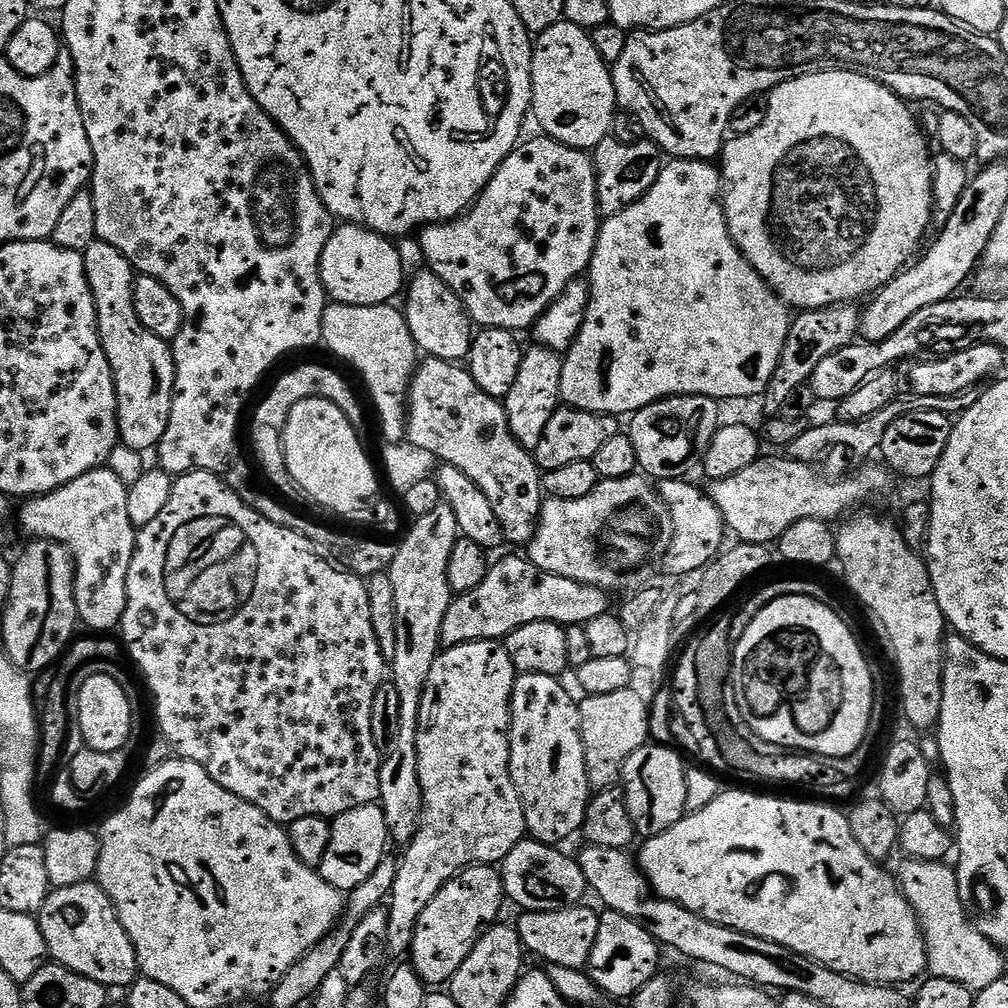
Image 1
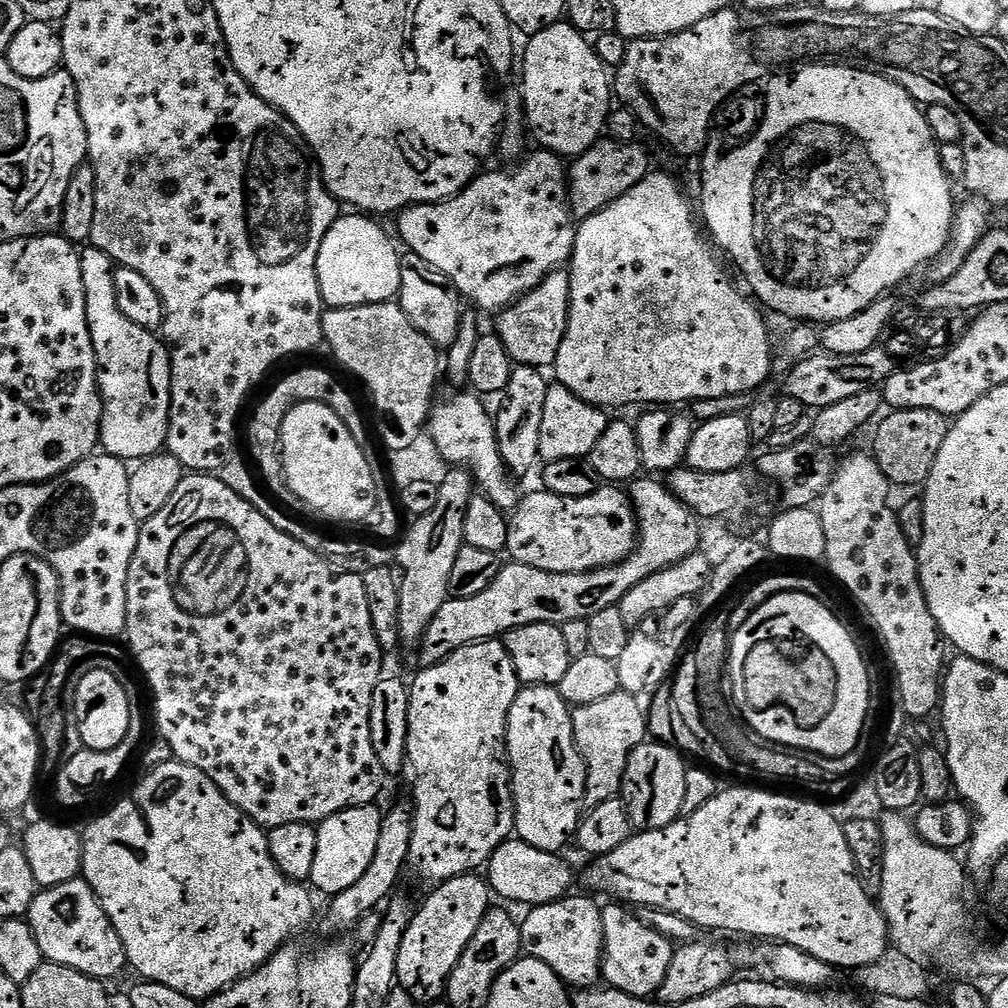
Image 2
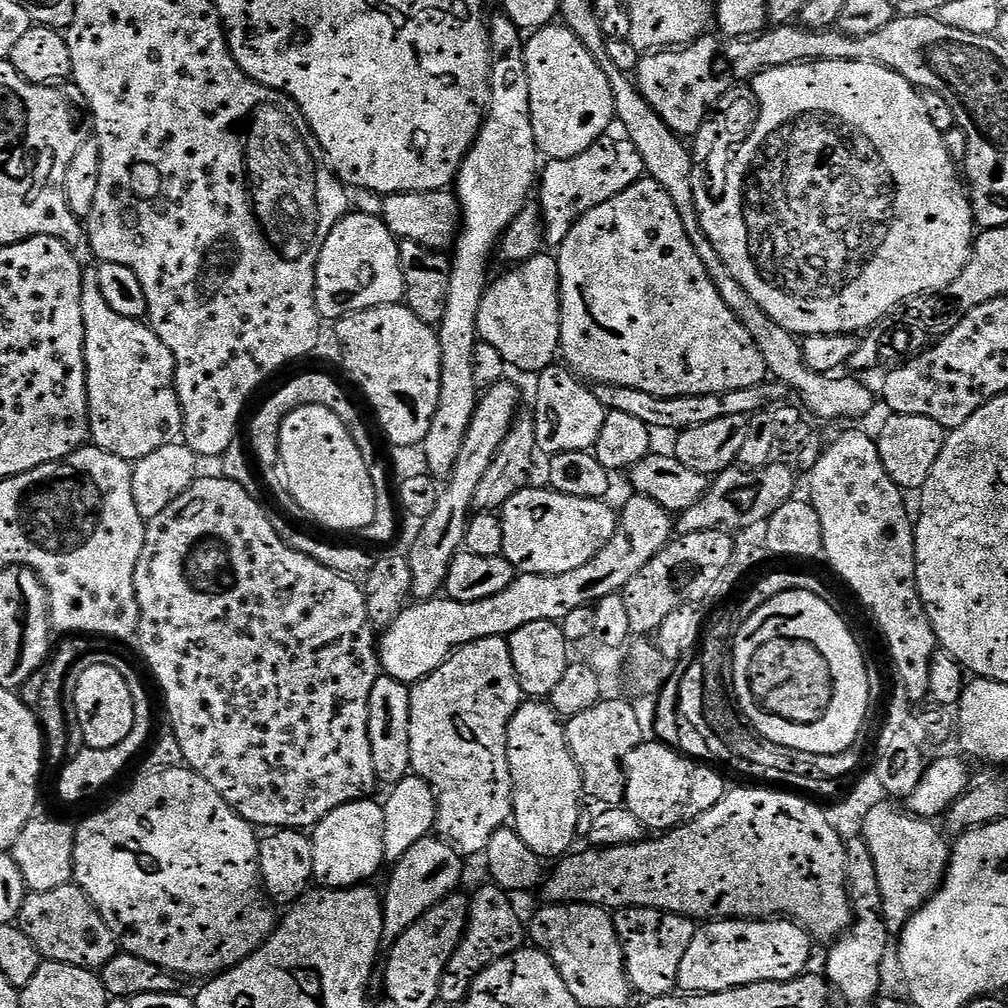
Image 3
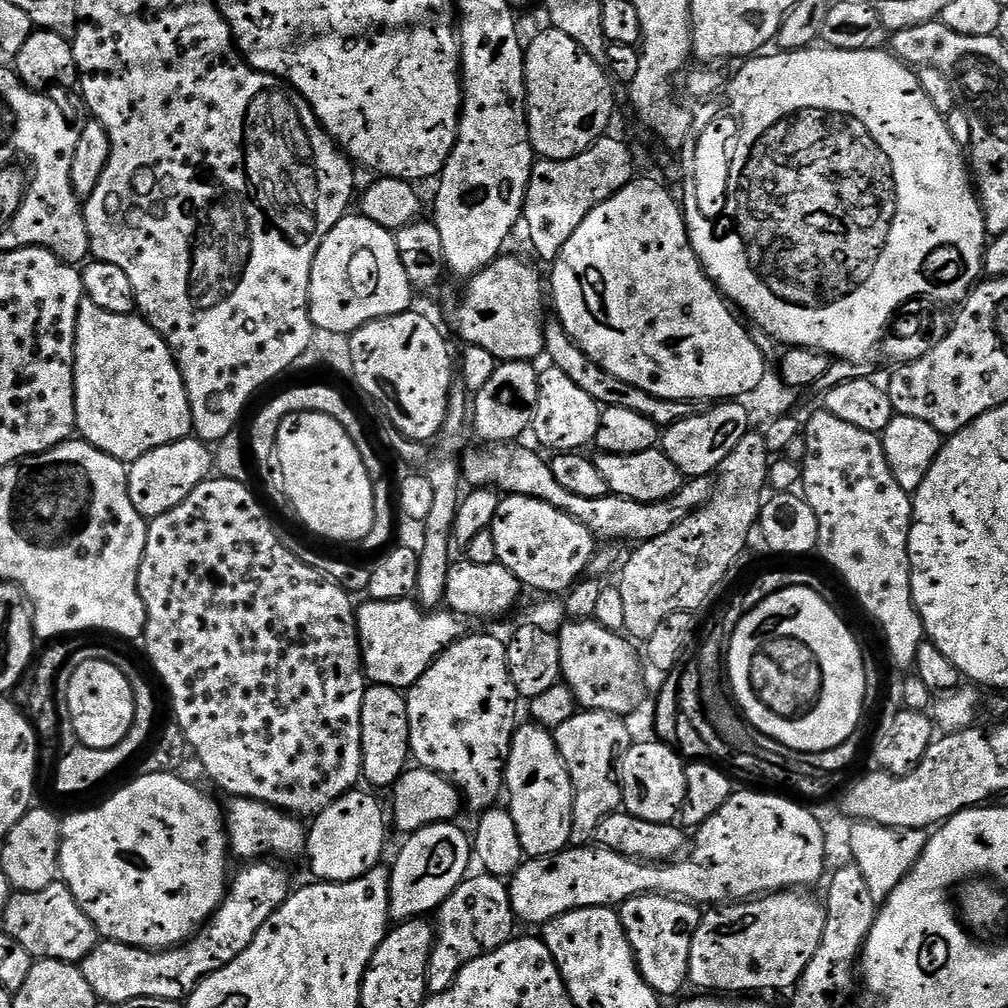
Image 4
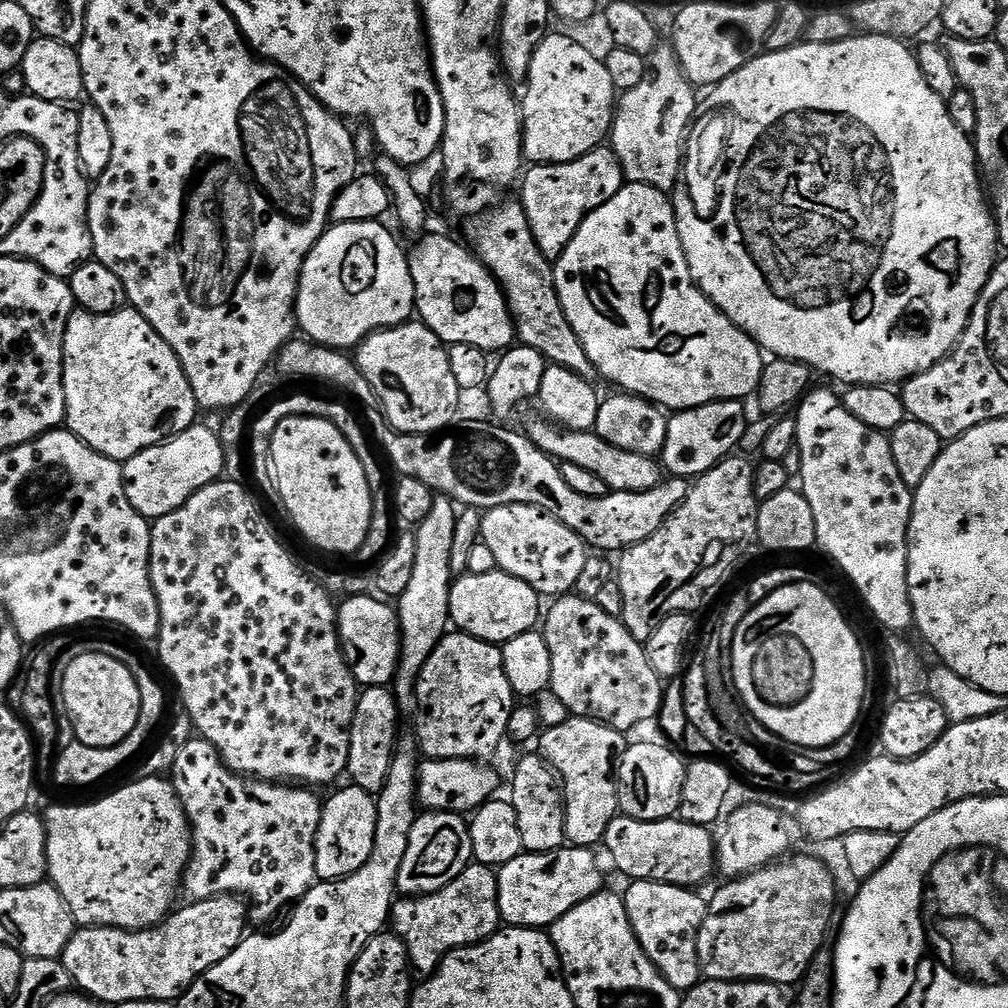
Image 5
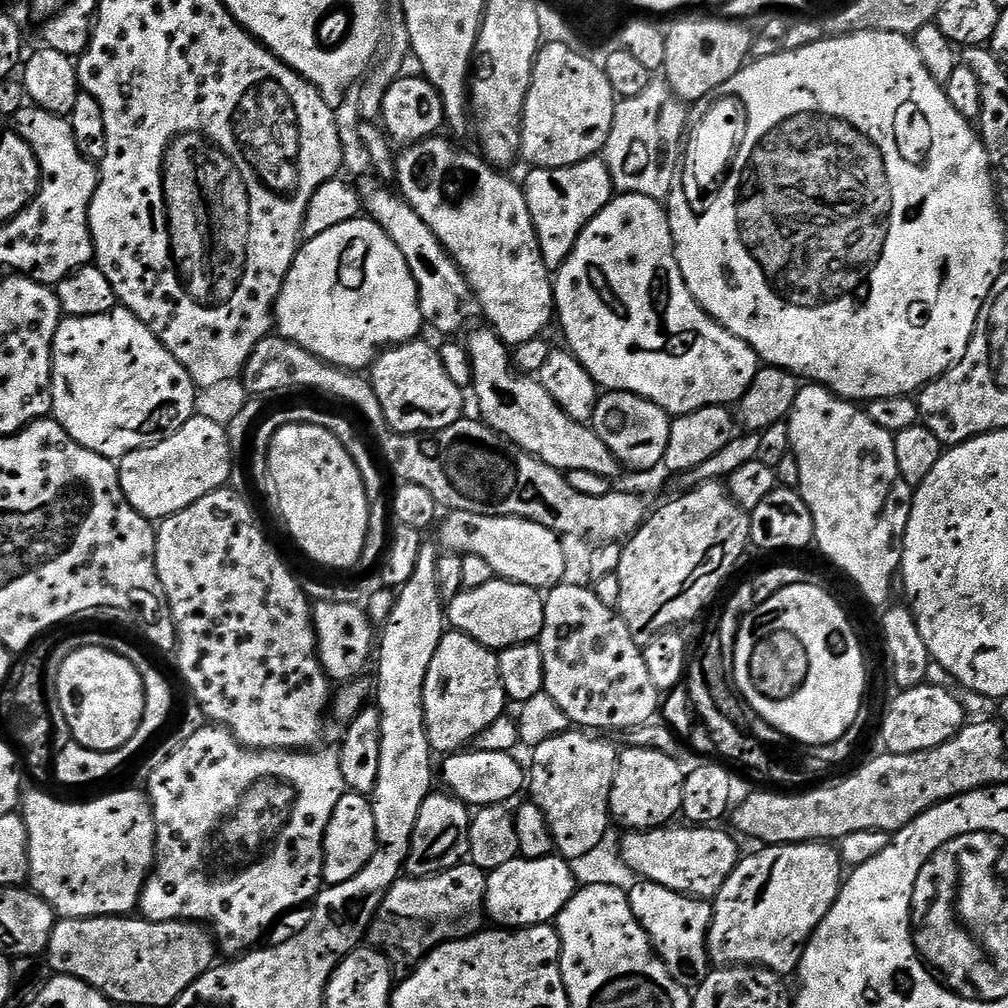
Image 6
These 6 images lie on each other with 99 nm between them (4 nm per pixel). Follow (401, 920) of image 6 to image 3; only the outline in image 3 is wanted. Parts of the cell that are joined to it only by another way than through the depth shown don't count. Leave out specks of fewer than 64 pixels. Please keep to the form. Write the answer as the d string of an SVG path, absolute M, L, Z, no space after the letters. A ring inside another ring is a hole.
M485 882L472 900L467 901L468 912L464 926L464 934L460 937L460 944L454 950L450 962L446 966L440 979L439 1003L458 1006L468 996L468 990L474 978L484 968L489 968L496 960L516 952L525 943L526 928L520 925L520 916L512 905L513 897L503 888L497 888L491 882Z

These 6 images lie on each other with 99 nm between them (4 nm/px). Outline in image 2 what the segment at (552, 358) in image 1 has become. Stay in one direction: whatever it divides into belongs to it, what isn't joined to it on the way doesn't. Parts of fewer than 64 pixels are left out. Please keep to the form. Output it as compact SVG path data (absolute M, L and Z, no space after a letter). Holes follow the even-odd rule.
M516 364L510 374L508 387L502 396L504 405L500 413L495 413L496 437L502 458L508 464L508 471L513 477L521 478L531 470L540 460L538 442L542 430L542 413L546 410L546 394L548 393L549 377L538 368L531 368L525 364Z

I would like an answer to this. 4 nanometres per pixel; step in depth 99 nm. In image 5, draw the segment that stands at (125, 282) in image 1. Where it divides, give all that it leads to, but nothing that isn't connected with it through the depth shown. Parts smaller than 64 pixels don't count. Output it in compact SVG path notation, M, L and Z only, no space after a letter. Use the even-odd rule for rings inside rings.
M128 306L121 308L118 312L102 314L101 316L94 316L91 312L83 310L73 311L64 335L64 389L66 390L66 414L64 418L67 431L73 432L82 443L90 446L98 454L117 462L134 458L142 450L155 444L164 443L165 440L175 436L177 432L185 432L187 428L191 428L198 420L198 416L196 416L198 405L194 398L194 390L174 354L174 350L170 350L170 346L153 330L150 322L146 322L146 318L142 318L142 314L138 314Z

